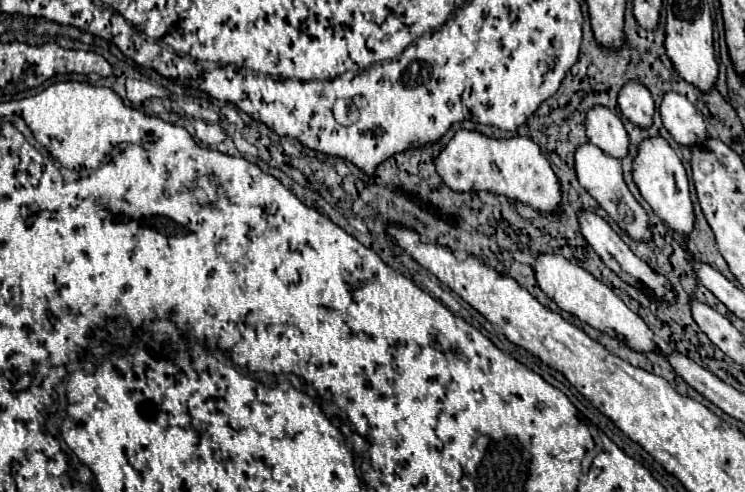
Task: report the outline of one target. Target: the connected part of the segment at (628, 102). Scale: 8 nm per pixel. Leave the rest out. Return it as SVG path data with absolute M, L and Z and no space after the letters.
M628 82L622 86L618 104L622 110L622 116L628 118L632 124L640 128L650 128L654 122L654 100L646 86L640 86L638 82Z

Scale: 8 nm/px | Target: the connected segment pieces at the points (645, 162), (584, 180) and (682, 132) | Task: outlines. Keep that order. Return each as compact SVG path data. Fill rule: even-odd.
M648 138L640 144L638 156L634 160L634 182L640 188L640 194L644 200L652 206L654 214L680 238L688 238L688 234L694 230L694 206L690 200L690 190L688 190L688 176L684 170L684 164L680 158L674 154L674 150L668 146L664 138Z
M584 144L576 150L576 174L580 184L590 192L590 196L608 212L608 216L636 242L650 242L652 230L648 224L646 210L636 202L636 198L630 194L624 178L622 178L622 166L620 160L606 156L600 148L594 144Z
M668 92L660 104L660 116L664 128L680 146L702 146L708 140L702 114L698 114L694 104L686 96Z

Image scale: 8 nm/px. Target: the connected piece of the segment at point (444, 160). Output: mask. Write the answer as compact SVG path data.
M458 130L442 154L436 158L436 170L454 192L492 192L528 204L542 214L558 214L562 202L560 182L546 156L530 138L488 138L478 132Z

